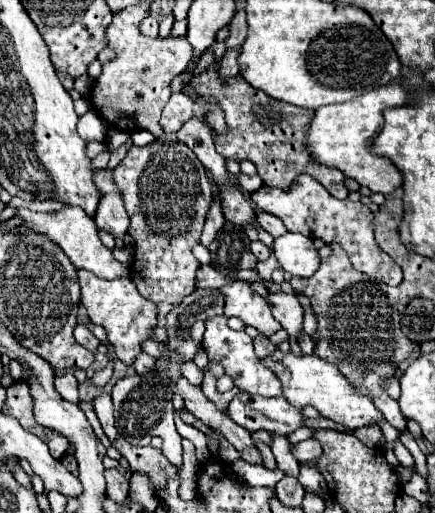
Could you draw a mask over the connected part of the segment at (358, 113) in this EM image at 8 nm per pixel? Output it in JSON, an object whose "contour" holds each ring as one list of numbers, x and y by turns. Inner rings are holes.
{"contour":[[396,78,396,82,390,82,368,94,362,94,356,100,318,108,312,116,308,130,308,144,306,144,306,150,312,156,312,160,330,168,338,168,344,176,356,180,360,186,366,186,372,192,380,192,380,194,394,192,402,184,402,174,388,158,372,154,368,146,372,144,374,134,380,132,384,126,384,110,408,102,406,92,398,84,400,82]]}

